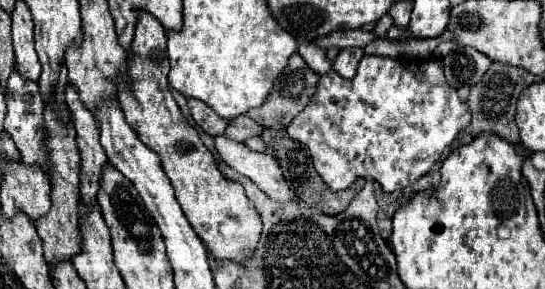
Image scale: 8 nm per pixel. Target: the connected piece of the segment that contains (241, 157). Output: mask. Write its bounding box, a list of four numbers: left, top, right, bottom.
[214,136,296,202]

